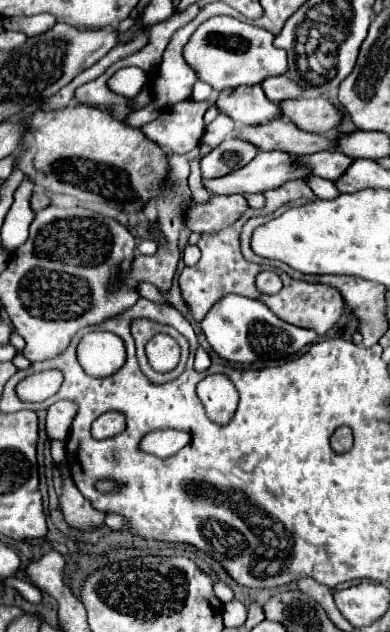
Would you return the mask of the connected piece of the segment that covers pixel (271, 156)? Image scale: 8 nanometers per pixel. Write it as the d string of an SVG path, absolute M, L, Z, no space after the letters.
M259 151L257 157L249 165L245 165L245 167L229 173L229 175L225 175L221 179L203 179L203 189L207 189L209 193L215 193L215 195L263 193L263 191L275 189L275 187L279 187L279 185L283 185L283 183L287 183L291 179L307 177L309 169L301 169L301 167L293 165L293 159L295 159L293 155L287 155L287 153L281 153L281 151L267 151L267 153Z

